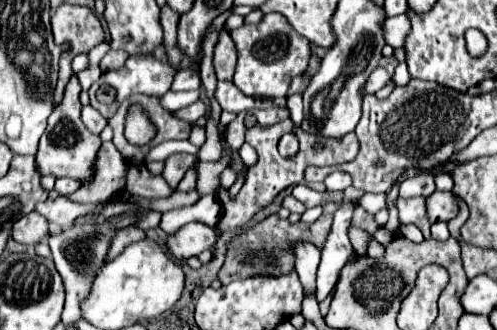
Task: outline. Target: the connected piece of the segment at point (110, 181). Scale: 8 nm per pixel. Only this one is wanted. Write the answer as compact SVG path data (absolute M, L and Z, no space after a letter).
M111 141L103 143L101 149L97 151L95 175L91 177L91 181L83 183L75 193L67 195L67 199L79 205L109 201L111 197L115 197L119 191L125 189L123 177L127 167L129 163L121 157L115 145Z

